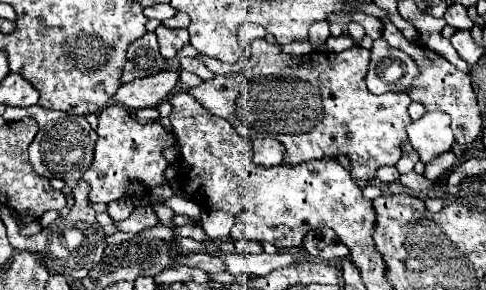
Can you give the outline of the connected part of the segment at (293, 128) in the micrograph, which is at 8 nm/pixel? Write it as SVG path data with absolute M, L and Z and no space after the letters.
M257 38L249 46L247 68L229 78L229 86L221 84L215 76L189 88L189 94L213 116L227 120L245 138L273 138L285 146L285 166L297 166L307 160L339 158L341 154L351 162L351 176L373 178L379 166L395 166L401 158L401 142L407 140L407 124L411 116L407 112L411 98L405 92L387 92L375 96L365 86L365 74L369 66L369 50L353 46L339 54L335 52L311 52L307 56L289 56L279 46L269 44L265 38Z

